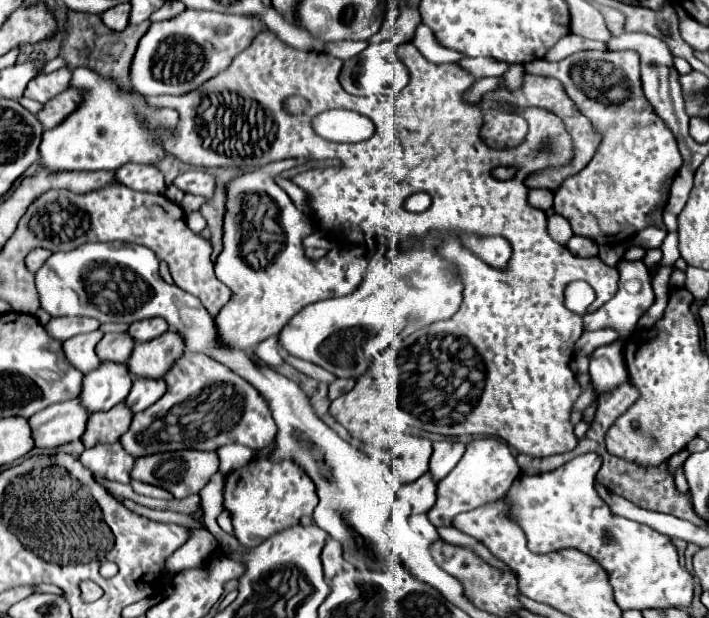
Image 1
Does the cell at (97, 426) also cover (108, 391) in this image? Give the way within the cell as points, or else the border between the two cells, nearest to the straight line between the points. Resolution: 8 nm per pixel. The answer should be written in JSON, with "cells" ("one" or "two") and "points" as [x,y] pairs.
{"cells":"two","points":[[91,414],[98,411],[109,411],[110,409],[112,409],[112,407],[114,407],[114,405],[119,405],[120,403],[125,402]]}

